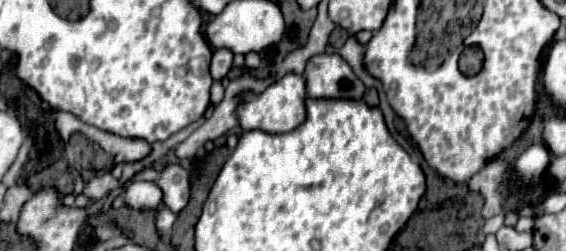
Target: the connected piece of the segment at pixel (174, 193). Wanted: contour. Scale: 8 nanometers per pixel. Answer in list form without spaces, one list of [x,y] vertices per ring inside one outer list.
[[[172,163],[164,167],[164,171],[158,177],[158,187],[162,189],[162,203],[172,211],[180,213],[190,199],[190,183],[188,183],[188,171],[182,169],[178,163]]]

